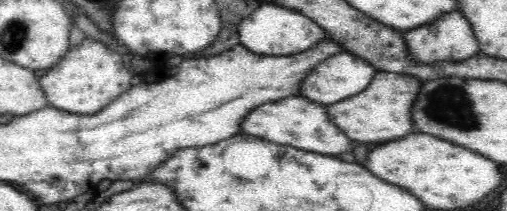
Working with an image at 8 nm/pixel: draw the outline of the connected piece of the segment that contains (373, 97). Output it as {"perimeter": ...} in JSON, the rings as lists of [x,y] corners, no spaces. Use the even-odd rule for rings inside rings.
{"perimeter":[[[376,71],[372,75],[372,81],[366,85],[362,93],[350,95],[350,99],[330,105],[328,117],[338,129],[342,129],[352,141],[358,143],[380,143],[392,141],[392,137],[404,137],[412,133],[412,129],[408,129],[412,127],[410,105],[418,93],[418,85],[420,85],[418,77]]]}

